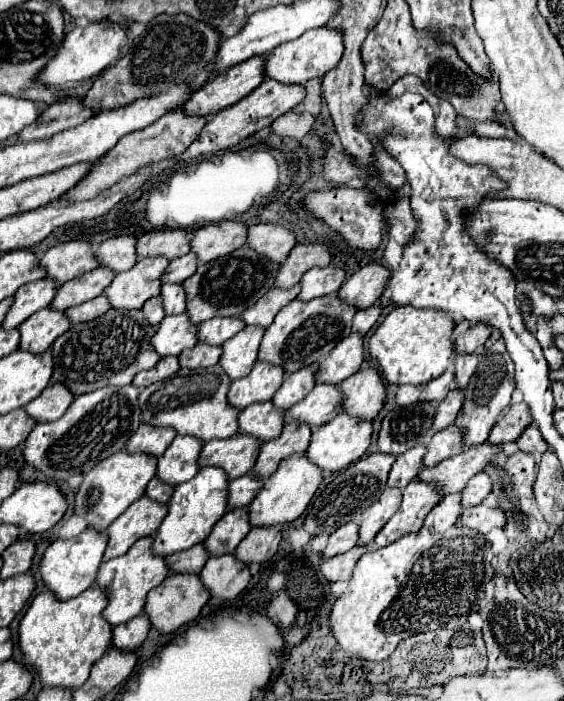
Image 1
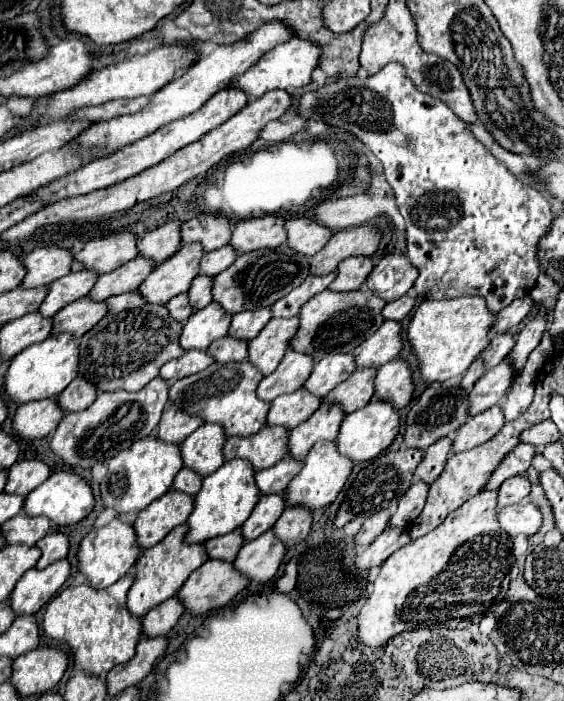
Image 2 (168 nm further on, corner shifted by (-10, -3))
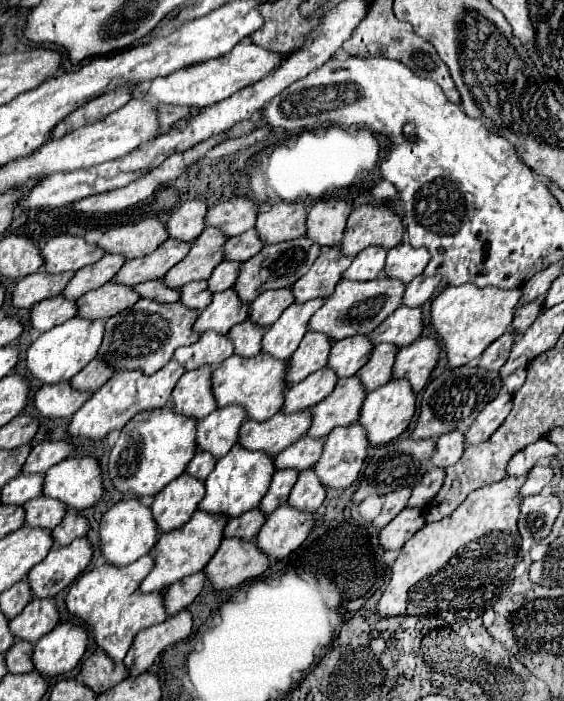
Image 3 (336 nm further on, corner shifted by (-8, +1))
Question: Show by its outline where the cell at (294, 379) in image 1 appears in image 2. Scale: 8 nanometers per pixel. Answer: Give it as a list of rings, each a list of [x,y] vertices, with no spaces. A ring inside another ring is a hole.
[[[339,354],[339,356],[325,356],[321,362],[313,366],[313,372],[309,380],[303,384],[307,392],[313,396],[325,396],[331,392],[337,384],[347,380],[347,376],[355,370],[355,360],[351,354]]]

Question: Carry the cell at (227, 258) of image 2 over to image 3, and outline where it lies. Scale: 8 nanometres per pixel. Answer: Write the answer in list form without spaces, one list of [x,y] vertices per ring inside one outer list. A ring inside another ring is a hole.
[[[249,230],[249,232],[243,232],[239,236],[233,236],[227,240],[225,244],[225,258],[227,260],[249,260],[253,258],[255,254],[259,254],[263,250],[265,242],[259,238],[257,230]]]

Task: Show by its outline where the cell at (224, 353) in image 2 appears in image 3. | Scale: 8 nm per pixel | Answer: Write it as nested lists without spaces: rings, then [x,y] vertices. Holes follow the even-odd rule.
[[[245,320],[229,330],[229,338],[235,344],[235,354],[251,358],[261,352],[261,340],[265,336],[265,326],[253,324],[251,320]]]

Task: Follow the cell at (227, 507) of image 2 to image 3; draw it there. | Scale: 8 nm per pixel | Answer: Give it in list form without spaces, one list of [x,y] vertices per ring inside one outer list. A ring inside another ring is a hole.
[[[235,444],[229,454],[217,460],[215,470],[205,480],[207,494],[201,500],[199,508],[213,514],[227,514],[229,518],[241,516],[243,512],[249,512],[259,506],[265,492],[269,490],[273,472],[275,472],[275,460],[271,454],[261,450],[247,450],[241,444]]]

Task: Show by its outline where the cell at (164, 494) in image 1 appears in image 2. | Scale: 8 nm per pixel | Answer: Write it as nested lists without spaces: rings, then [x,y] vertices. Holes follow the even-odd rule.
[[[181,468],[173,480],[173,490],[177,492],[187,492],[189,496],[195,496],[195,492],[199,492],[199,484],[201,484],[201,476],[191,472],[189,468]]]

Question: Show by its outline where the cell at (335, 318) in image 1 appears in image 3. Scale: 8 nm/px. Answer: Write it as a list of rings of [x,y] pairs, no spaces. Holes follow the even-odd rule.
[[[381,276],[379,280],[369,280],[369,282],[349,282],[341,280],[333,292],[331,298],[325,300],[325,304],[317,310],[313,320],[309,322],[309,330],[315,332],[325,332],[331,340],[341,340],[347,336],[355,336],[361,332],[351,332],[351,330],[371,330],[377,328],[397,306],[401,306],[403,294],[405,294],[405,284],[401,280],[385,278]],[[333,330],[349,330],[349,332],[333,332]]]

